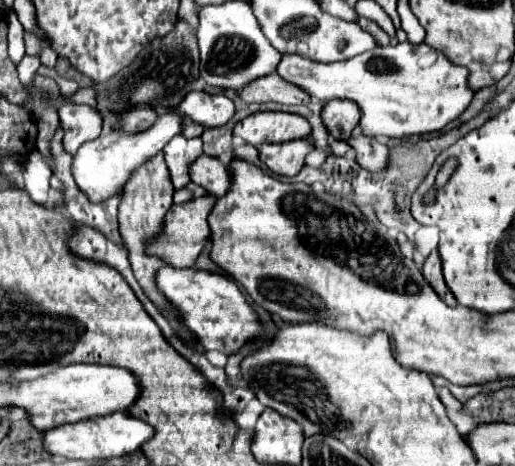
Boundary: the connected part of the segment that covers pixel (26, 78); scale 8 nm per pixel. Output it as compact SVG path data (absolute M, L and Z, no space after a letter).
M25 54L23 60L21 60L19 66L17 66L17 70L19 70L19 80L21 80L25 86L29 86L31 80L33 80L33 74L37 72L39 66L41 66L41 62L39 62L37 56L29 56L29 54Z

